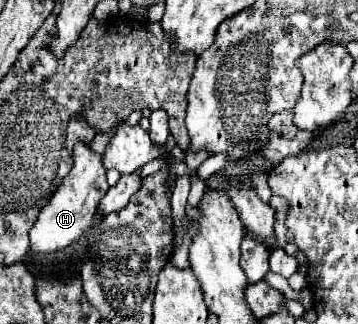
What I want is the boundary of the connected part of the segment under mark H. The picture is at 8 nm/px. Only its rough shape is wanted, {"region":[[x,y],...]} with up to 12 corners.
{"region":[[73,150],[73,168],[33,224],[31,252],[75,242],[107,194],[101,154]]}

